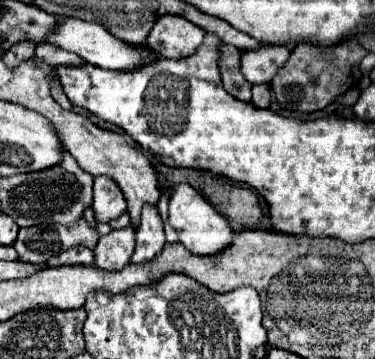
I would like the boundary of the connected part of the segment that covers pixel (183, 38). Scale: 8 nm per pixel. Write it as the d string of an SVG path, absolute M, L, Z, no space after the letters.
M161 16L151 28L145 42L163 58L185 58L189 54L195 54L203 38L205 38L205 32L185 22L185 18Z

